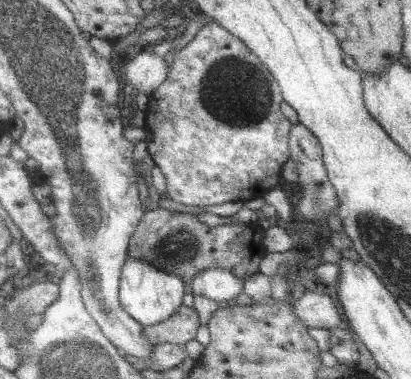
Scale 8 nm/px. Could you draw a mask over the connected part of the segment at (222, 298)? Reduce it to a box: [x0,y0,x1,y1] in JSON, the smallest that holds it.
[190,268,244,303]

